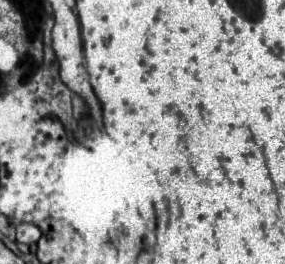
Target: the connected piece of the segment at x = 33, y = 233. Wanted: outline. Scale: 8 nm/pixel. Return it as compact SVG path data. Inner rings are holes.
M18 223L16 225L16 241L18 243L36 243L42 237L42 231L36 225L30 223Z

